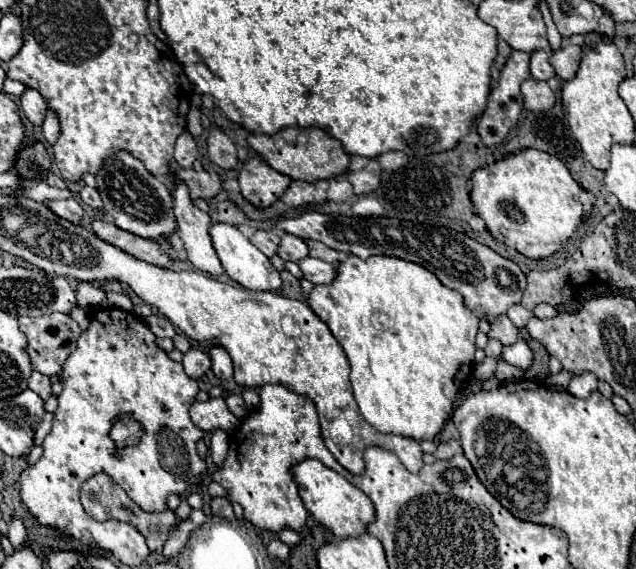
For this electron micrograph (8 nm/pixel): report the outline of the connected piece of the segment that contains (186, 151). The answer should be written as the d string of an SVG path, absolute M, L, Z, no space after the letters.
M187 131L177 139L173 159L175 159L175 163L177 163L179 167L183 167L183 169L189 169L189 167L193 165L193 161L197 159L197 144Z

